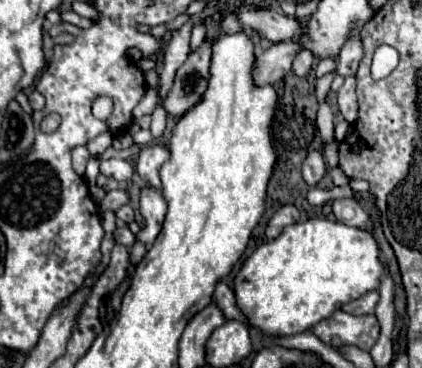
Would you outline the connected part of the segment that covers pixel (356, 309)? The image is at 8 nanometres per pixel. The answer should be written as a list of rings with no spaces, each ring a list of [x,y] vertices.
[[[369,291],[365,295],[361,295],[355,301],[349,301],[347,305],[343,305],[343,311],[351,313],[351,315],[363,315],[363,313],[373,313],[375,305],[379,301],[379,291]]]

